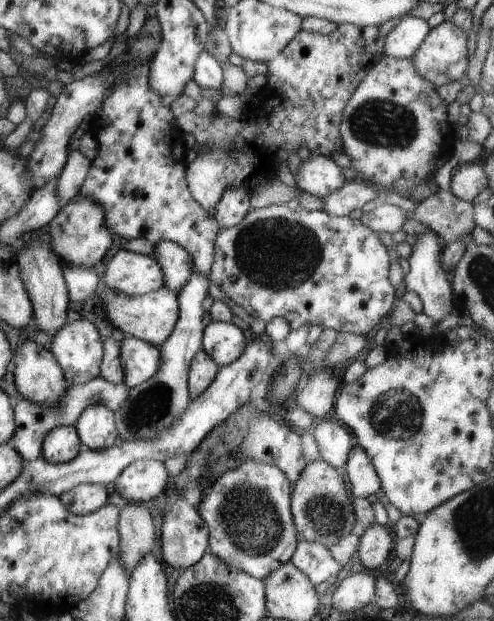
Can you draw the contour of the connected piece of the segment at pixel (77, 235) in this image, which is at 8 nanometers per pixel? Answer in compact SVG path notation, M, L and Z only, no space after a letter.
M75 197L44 227L51 237L51 246L63 263L75 267L98 267L113 245L112 231L105 225L105 211L87 197Z

